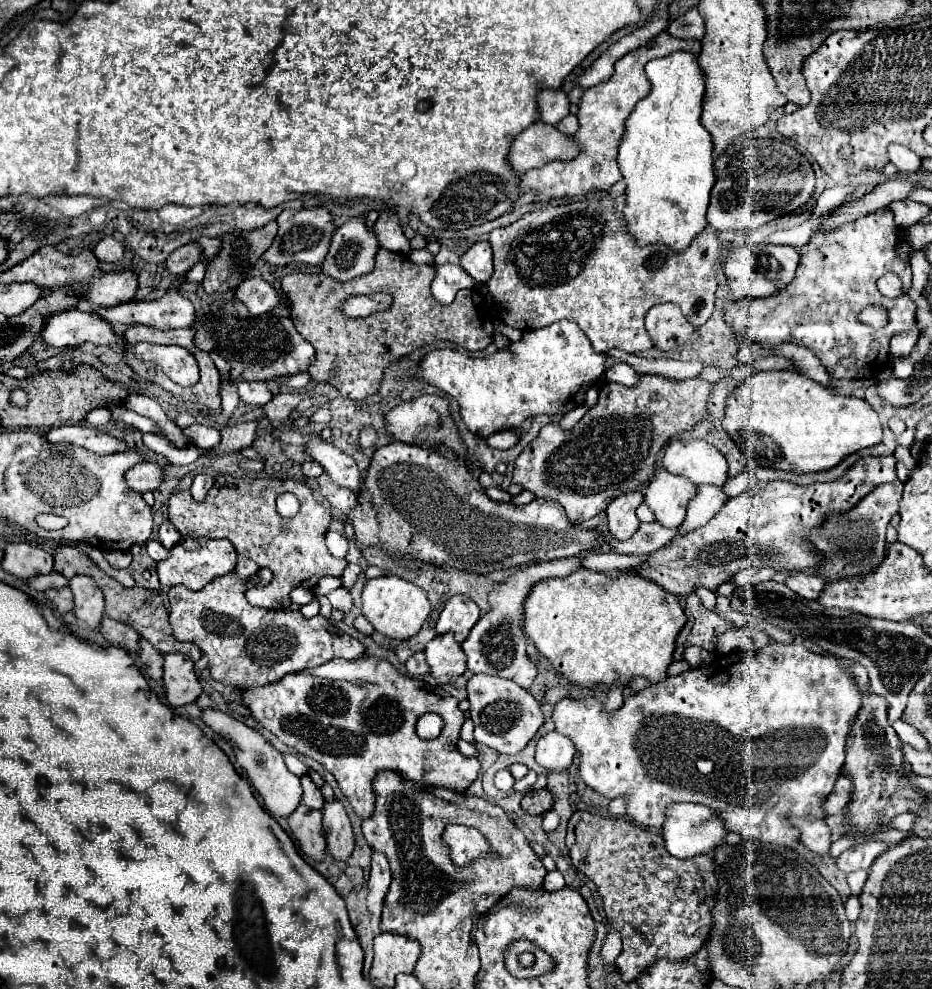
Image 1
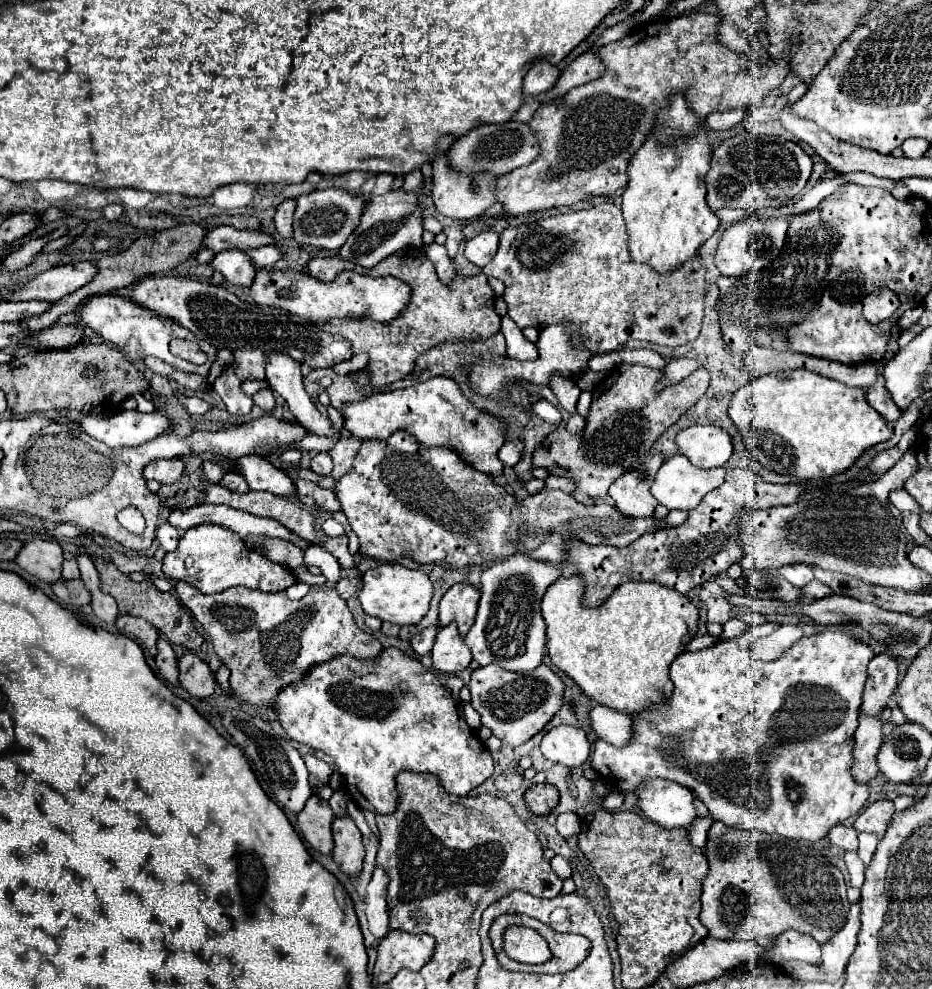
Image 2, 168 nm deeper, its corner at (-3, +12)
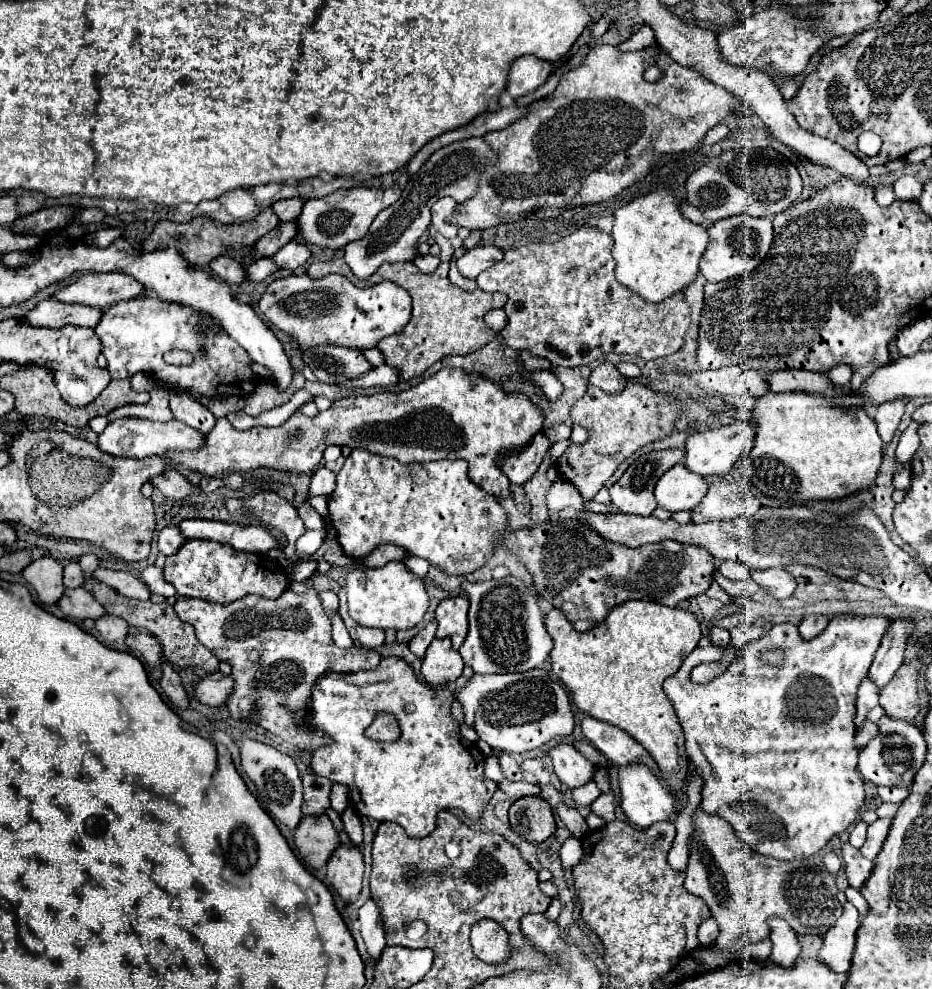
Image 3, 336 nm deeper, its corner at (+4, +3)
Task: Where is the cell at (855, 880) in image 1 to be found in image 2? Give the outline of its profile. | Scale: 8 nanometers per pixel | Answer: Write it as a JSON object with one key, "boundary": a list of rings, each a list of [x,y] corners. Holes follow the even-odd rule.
{"boundary":[[[859,832],[859,858],[865,862],[865,866],[871,862],[871,856],[875,852],[879,838],[869,832]]]}

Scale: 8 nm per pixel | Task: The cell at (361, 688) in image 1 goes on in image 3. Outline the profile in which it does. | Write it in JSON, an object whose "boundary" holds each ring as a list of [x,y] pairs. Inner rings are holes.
{"boundary":[[[384,657],[376,671],[358,673],[326,673],[312,687],[310,709],[298,719],[298,727],[304,731],[318,731],[330,737],[328,745],[320,745],[312,751],[310,767],[314,773],[344,783],[350,789],[352,809],[368,819],[394,821],[404,827],[410,837],[426,837],[436,829],[436,815],[440,809],[462,809],[470,817],[478,817],[482,807],[496,791],[496,783],[484,777],[484,755],[472,743],[472,753],[460,735],[460,723],[452,717],[450,705],[454,701],[452,691],[438,687],[436,691],[422,685],[412,667],[398,657]],[[392,713],[402,729],[398,741],[374,741],[366,737],[366,727],[372,725],[372,715]]]}

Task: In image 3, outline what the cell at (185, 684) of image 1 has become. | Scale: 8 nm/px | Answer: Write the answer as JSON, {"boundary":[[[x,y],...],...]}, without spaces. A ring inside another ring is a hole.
{"boundary":[[[220,671],[210,673],[198,683],[194,683],[194,699],[210,707],[222,705],[226,701],[226,695],[230,695],[232,685],[234,685],[232,677],[226,677]]]}

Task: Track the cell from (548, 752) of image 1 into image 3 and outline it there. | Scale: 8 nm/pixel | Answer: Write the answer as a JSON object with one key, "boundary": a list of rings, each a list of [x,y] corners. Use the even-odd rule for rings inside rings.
{"boundary":[[[572,743],[554,745],[548,751],[548,757],[552,759],[554,773],[558,775],[558,779],[570,789],[580,787],[582,783],[592,779],[594,765]]]}

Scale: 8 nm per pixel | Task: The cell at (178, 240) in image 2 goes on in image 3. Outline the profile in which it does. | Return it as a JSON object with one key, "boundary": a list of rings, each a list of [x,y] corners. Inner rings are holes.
{"boundary":[[[264,209],[256,219],[252,221],[240,221],[240,223],[230,223],[224,225],[220,221],[214,221],[210,217],[196,217],[188,223],[170,223],[170,221],[160,221],[152,235],[142,241],[142,251],[158,251],[158,249],[168,249],[168,247],[178,247],[182,257],[186,259],[188,265],[192,267],[206,267],[212,259],[218,255],[224,255],[228,249],[238,249],[238,251],[248,251],[262,235],[272,231],[278,225],[278,217],[274,215],[272,209]]]}

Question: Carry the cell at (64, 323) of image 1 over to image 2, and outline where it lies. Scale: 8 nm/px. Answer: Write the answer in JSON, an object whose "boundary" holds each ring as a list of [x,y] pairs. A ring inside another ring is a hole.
{"boundary":[[[101,294],[101,296],[93,296],[89,298],[83,306],[81,306],[81,322],[79,326],[91,326],[97,334],[103,336],[105,342],[117,346],[121,352],[125,352],[131,360],[143,360],[145,356],[155,356],[165,360],[167,364],[183,370],[183,372],[195,372],[203,378],[207,378],[211,364],[217,358],[217,348],[215,346],[207,346],[203,348],[203,352],[209,356],[209,360],[203,366],[195,366],[187,360],[181,360],[177,356],[171,356],[169,352],[169,342],[173,338],[187,338],[187,340],[197,340],[193,338],[193,334],[189,334],[189,330],[185,330],[179,322],[171,322],[171,318],[165,318],[161,314],[153,314],[149,312],[149,308],[125,298],[125,296],[117,296],[117,294]]]}

